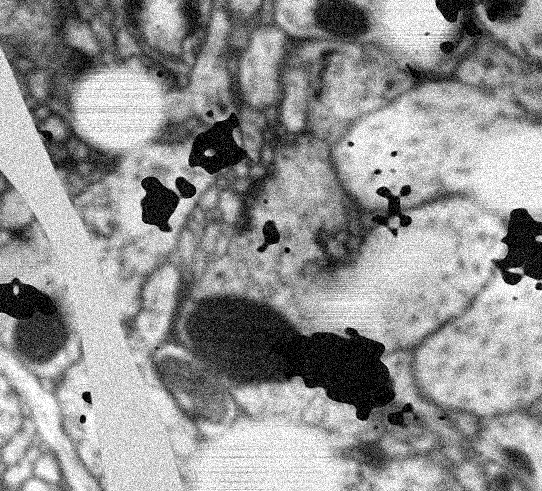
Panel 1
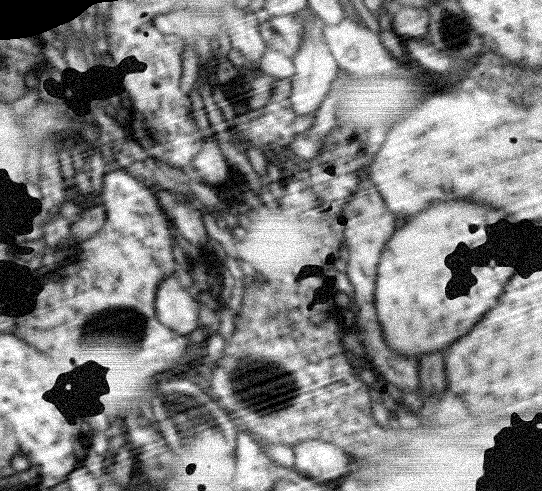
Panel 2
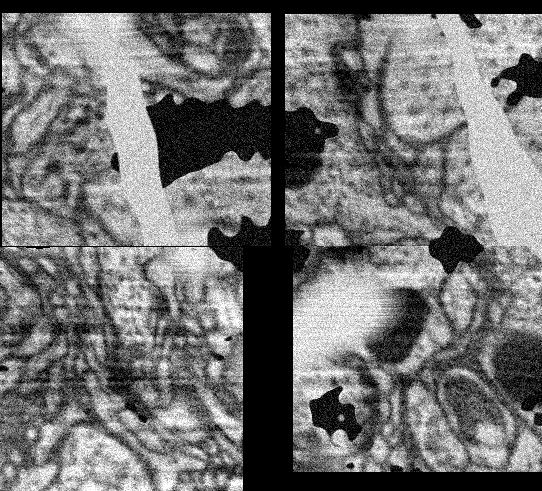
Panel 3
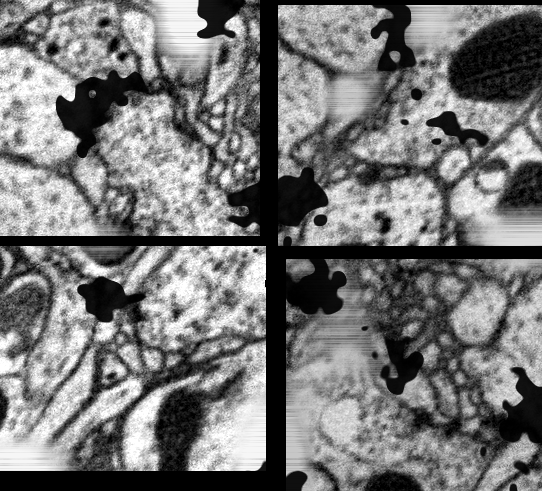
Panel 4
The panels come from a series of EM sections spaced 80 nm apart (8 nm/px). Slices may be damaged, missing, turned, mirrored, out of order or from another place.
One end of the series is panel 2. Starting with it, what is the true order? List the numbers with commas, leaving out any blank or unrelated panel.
2, 3, 4, 1

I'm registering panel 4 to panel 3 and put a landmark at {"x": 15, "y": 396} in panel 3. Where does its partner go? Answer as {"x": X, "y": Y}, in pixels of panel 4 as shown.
{"x": 421, "y": 303}

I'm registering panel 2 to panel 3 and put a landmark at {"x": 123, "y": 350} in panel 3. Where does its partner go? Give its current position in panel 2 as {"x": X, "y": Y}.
{"x": 144, "y": 103}

